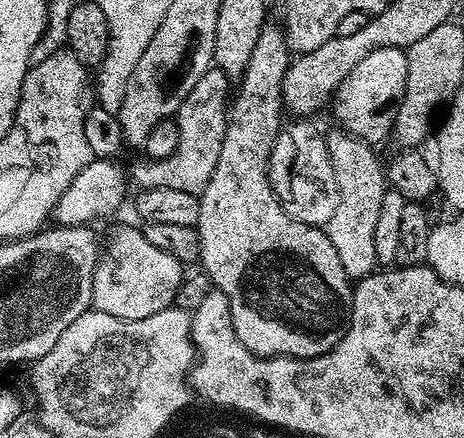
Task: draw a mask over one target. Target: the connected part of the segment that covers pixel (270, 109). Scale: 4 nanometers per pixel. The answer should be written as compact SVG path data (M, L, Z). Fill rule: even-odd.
M265 25L261 29L261 37L257 37L257 45L253 48L253 57L249 57L249 65L245 65L245 73L242 79L238 80L236 89L233 91L233 98L230 100L227 109L227 128L225 129L225 141L221 141L221 157L217 157L217 169L213 169L213 177L209 177L209 185L205 185L202 195L199 196L201 213L199 214L199 257L201 271L211 279L214 290L225 293L225 301L229 301L229 313L231 314L231 324L233 333L237 333L237 341L245 345L254 355L270 357L272 355L291 355L295 359L312 359L318 355L329 353L341 341L344 331L349 322L349 304L353 294L352 284L347 278L341 257L337 257L337 249L333 249L333 241L329 241L326 230L322 227L305 225L301 221L293 221L285 213L285 209L277 201L273 193L271 183L267 180L267 165L271 150L275 144L275 139L281 130L279 123L279 111L281 115L281 88L283 77L287 72L289 62L289 48L287 38L283 36L282 26Z

